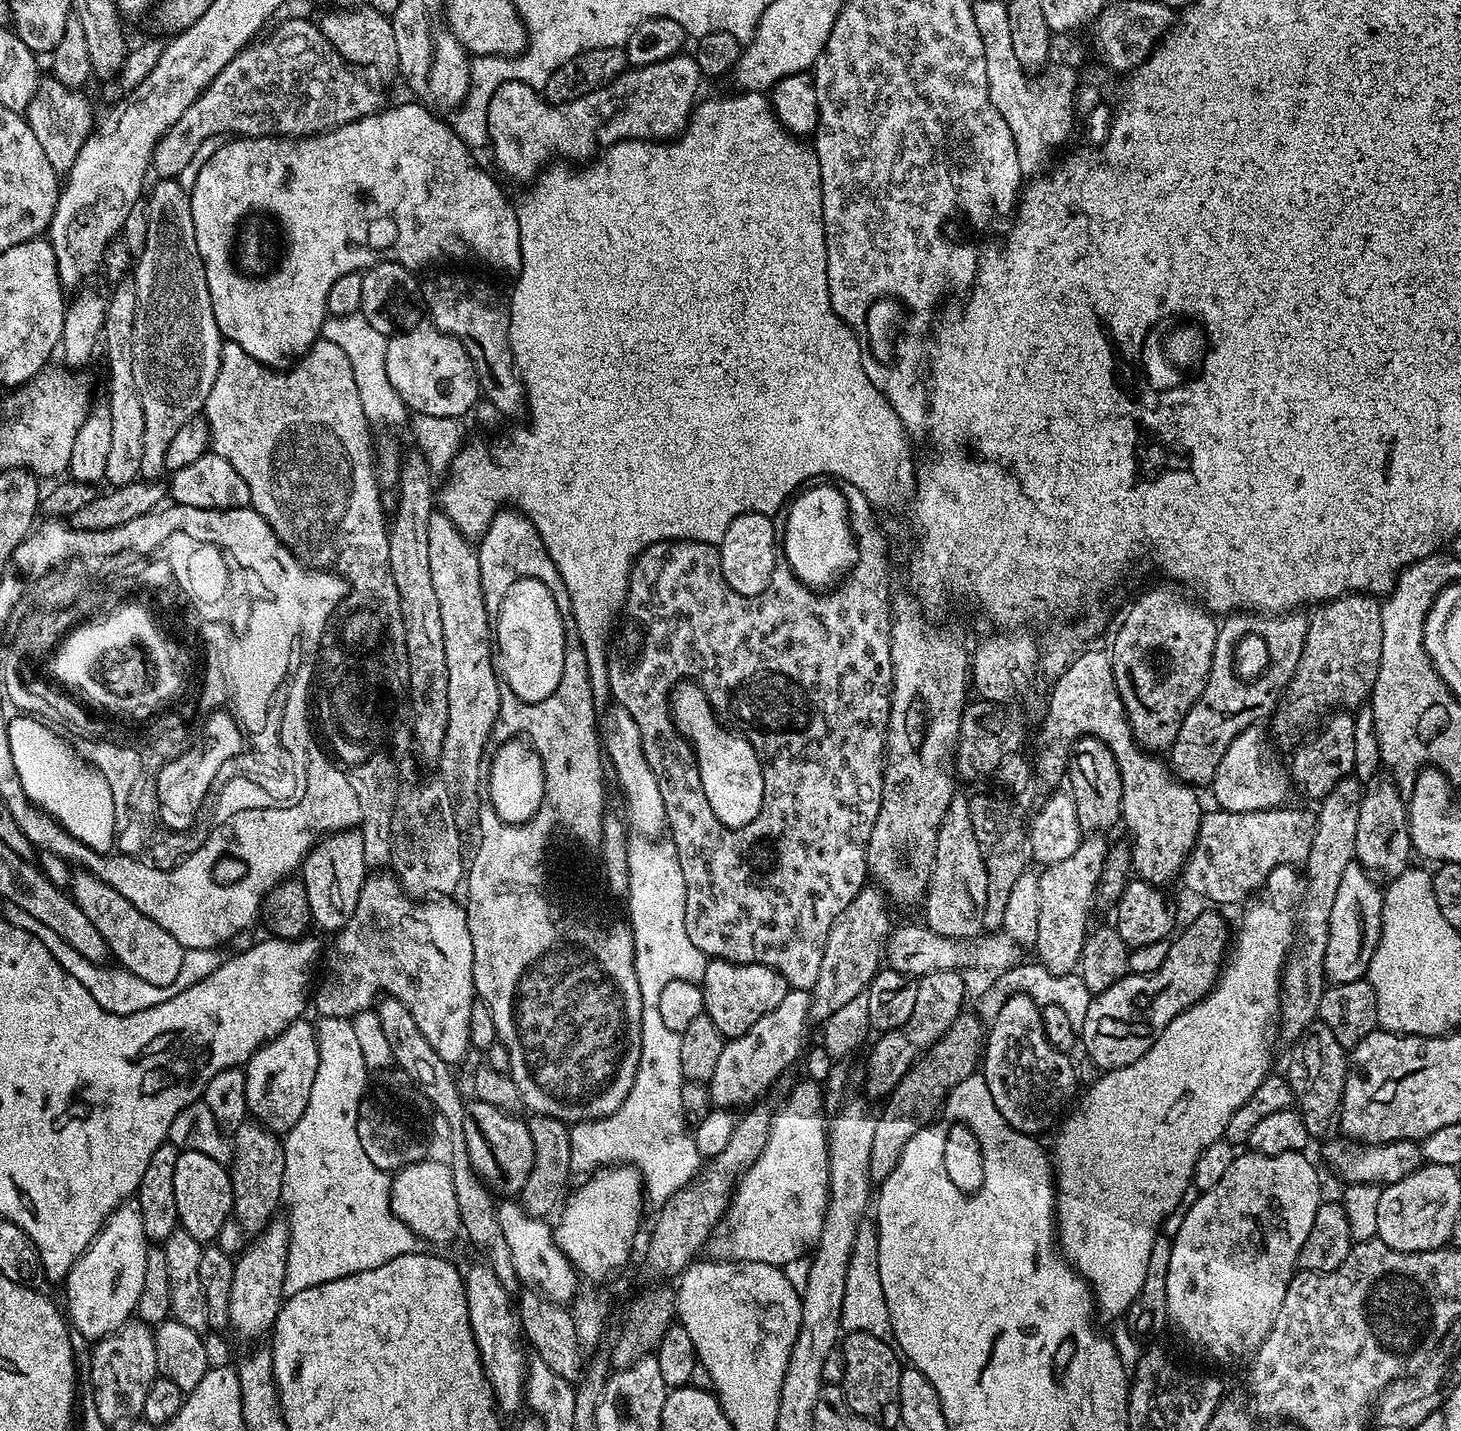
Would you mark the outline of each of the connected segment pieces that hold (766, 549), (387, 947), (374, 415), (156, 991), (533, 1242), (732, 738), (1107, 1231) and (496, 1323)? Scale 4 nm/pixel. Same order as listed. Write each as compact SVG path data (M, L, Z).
M747 512L738 515L727 526L718 547L722 576L735 593L744 597L756 597L769 585L778 563L778 533L769 513Z
M372 874L365 879L362 886L362 894L358 894L358 906L354 906L354 914L350 914L350 922L342 926L339 932L331 937L332 945L328 948L328 965L324 968L324 977L319 977L318 987L314 992L314 1008L316 1004L317 1013L320 1016L342 1016L353 1018L360 1012L367 1012L377 1003L378 997L383 994L385 997L392 997L402 1002L414 1021L418 1024L418 1029L422 1030L422 1035L430 1042L435 1053L442 1058L444 1063L456 1066L460 1059L467 1052L470 1052L468 1039L470 1038L470 1006L476 996L476 987L472 981L472 943L470 942L470 930L466 922L466 914L459 903L456 904L452 898L445 904L432 904L436 902L414 902L413 897L409 896L403 888L400 887L400 881L392 874Z
M359 314L353 316L331 316L325 319L322 329L323 339L334 342L350 358L350 370L354 370L354 386L358 386L358 398L362 398L362 410L369 421L381 420L384 424L400 424L409 419L410 409L402 402L398 390L390 386L390 377L386 375L386 346L388 336L378 334L370 322Z
M5 903L3 907L3 919L9 920L16 928L34 934L34 938L38 938L38 942L42 942L42 946L46 946L46 950L50 950L50 954L54 954L54 958L60 963L62 970L66 970L71 976L78 978L78 982L82 982L82 986L86 986L86 990L90 990L94 1002L98 1002L98 1006L102 1006L102 1010L113 1012L119 1016L125 1016L138 1010L146 1010L155 1004L164 1005L167 1000L174 998L176 991L188 991L192 984L203 980L222 963L222 956L219 956L221 953L217 949L190 948L185 951L182 970L178 974L174 987L150 986L150 982L138 978L138 974L128 972L125 968L116 966L111 972L104 964L95 964L82 958L82 954L78 954L78 950L74 950L74 946L70 946L68 942L62 942L62 938L58 938L58 934L54 934L54 930L50 930L50 926L42 926L42 922L38 922L38 918L34 918L31 914L26 914L26 910L9 903Z
M504 1198L496 1204L498 1225L510 1248L510 1255L517 1270L521 1285L531 1286L541 1296L546 1296L556 1304L567 1305L577 1295L577 1271L553 1240L553 1225L547 1219L531 1216L524 1205L512 1198Z
M681 681L675 685L670 693L669 705L676 728L692 745L703 794L711 812L727 828L740 829L748 825L761 810L765 790L760 757L752 744L717 718L697 683Z
M1280 864L1268 875L1268 883L1259 889L1258 897L1253 904L1243 905L1244 913L1240 916L1240 929L1235 929L1234 943L1230 948L1230 955L1220 973L1220 979L1216 982L1216 987L1206 998L1202 998L1194 1006L1190 1006L1146 1050L1142 1058L1130 1062L1121 1068L1113 1068L1100 1074L1100 1077L1088 1088L1088 1093L1080 1100L1080 1105L1069 1111L1063 1117L1059 1125L1060 1133L1056 1136L1056 1145L1050 1148L1050 1159L1054 1165L1054 1187L1056 1189L1056 1239L1061 1256L1068 1261L1071 1267L1075 1268L1076 1273L1081 1276L1092 1290L1095 1307L1104 1316L1123 1317L1127 1313L1128 1307L1138 1298L1138 1290L1142 1290L1142 1281L1146 1278L1146 1265L1150 1263L1150 1249L1154 1246L1156 1237L1161 1231L1162 1225L1167 1221L1170 1213L1177 1211L1181 1207L1180 1199L1184 1196L1184 1191L1189 1191L1194 1174L1194 1162L1198 1162L1198 1154L1210 1146L1210 1142L1223 1137L1226 1126L1230 1122L1230 1117L1234 1115L1234 1110L1258 1090L1258 1086L1269 1075L1272 1064L1272 1039L1278 1036L1278 1017L1280 1014L1280 977L1284 975L1284 959L1288 957L1288 949L1292 947L1294 935L1294 913L1298 907L1298 901L1302 891L1302 876L1295 867L1290 864Z
M481 1262L473 1266L464 1276L464 1293L470 1314L470 1326L480 1351L480 1361L486 1378L492 1387L496 1407L501 1413L516 1412L525 1403L524 1377L526 1359L522 1343L522 1329L513 1297L495 1277L491 1264Z

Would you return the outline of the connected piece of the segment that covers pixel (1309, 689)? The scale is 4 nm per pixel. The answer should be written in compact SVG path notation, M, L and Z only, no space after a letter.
M1350 592L1346 596L1337 596L1335 600L1323 601L1313 611L1317 612L1308 616L1306 646L1302 646L1302 658L1298 658L1298 668L1294 670L1288 689L1284 691L1274 713L1274 720L1282 727L1300 728L1303 724L1312 723L1315 725L1321 718L1327 717L1330 710L1356 710L1371 697L1374 682L1378 678L1378 666L1382 662L1380 606L1381 601L1371 594Z

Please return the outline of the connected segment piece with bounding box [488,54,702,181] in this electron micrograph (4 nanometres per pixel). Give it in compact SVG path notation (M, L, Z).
M684 55L645 68L629 67L616 79L580 96L574 101L576 124L563 107L549 104L537 89L520 80L505 80L488 103L488 139L497 166L516 180L531 181L553 158L588 162L619 140L667 142L679 137L688 126L702 81L695 55Z

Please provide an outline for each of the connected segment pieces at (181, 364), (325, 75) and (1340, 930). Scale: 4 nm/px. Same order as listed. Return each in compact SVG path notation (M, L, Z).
M160 178L156 185L147 193L148 204L146 203L146 232L144 246L134 260L134 283L137 290L137 310L134 314L134 385L138 390L138 398L141 399L142 411L145 415L145 434L142 437L142 464L139 475L145 480L160 480L165 475L166 450L174 439L174 434L187 424L188 420L195 417L201 411L210 394L210 386L214 386L214 378L218 376L220 369L220 349L222 337L218 330L218 322L214 322L214 306L210 302L210 290L204 273L204 263L200 261L198 254L198 242L194 234L194 218L192 217L192 198L189 189L183 188L179 179Z
M288 18L292 20L284 20L276 28L276 36L272 36L269 40L265 38L257 39L255 42L244 48L240 54L234 57L230 62L226 62L226 66L221 72L208 83L207 89L198 99L188 107L186 114L182 114L182 118L178 118L178 122L174 122L174 126L170 126L170 130L166 130L166 134L154 146L154 154L150 165L153 173L171 174L173 177L179 178L182 170L186 170L186 165L190 163L190 158L194 158L197 152L206 141L219 137L219 132L232 132L228 134L239 134L245 136L314 136L317 132L327 132L329 128L338 128L342 124L349 124L352 120L361 120L367 116L373 116L375 112L381 111L385 107L386 101L384 96L367 80L367 75L361 74L353 65L342 58L342 54L338 50L334 50L332 43L322 34L322 30L315 23L312 24L308 20L300 20L304 18Z
M1355 862L1342 870L1342 883L1330 910L1330 934L1324 959L1324 974L1331 983L1354 982L1367 977L1370 958L1374 958L1382 934L1383 905L1384 888L1371 872Z

